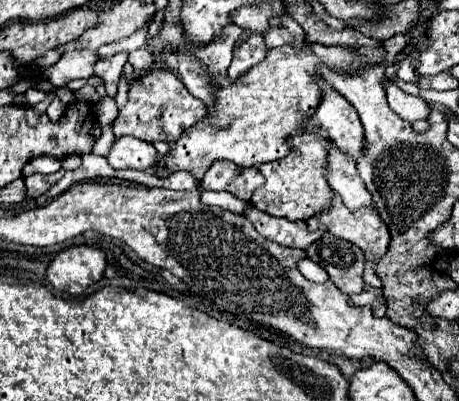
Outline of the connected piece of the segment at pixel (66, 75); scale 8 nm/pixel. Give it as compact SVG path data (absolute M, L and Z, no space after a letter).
M69 51L63 53L57 65L39 69L41 75L53 85L53 87L65 87L73 79L89 79L93 77L93 65L97 63L99 53L97 51Z

